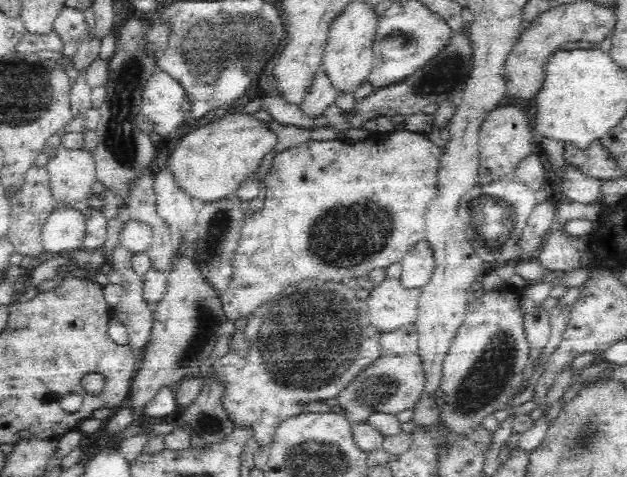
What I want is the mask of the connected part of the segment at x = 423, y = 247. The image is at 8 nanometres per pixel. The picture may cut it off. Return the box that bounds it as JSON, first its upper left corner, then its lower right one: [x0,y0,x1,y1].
[400,240,434,290]

